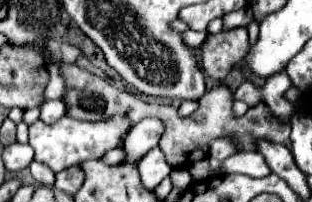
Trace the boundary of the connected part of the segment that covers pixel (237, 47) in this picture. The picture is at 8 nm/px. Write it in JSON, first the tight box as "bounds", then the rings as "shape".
{"bounds":[201,27,249,81],"shape":[[[245,27],[209,35],[207,43],[203,45],[201,65],[209,77],[223,81],[227,73],[243,61],[243,55],[247,55],[247,51],[249,51],[249,37]]]}

